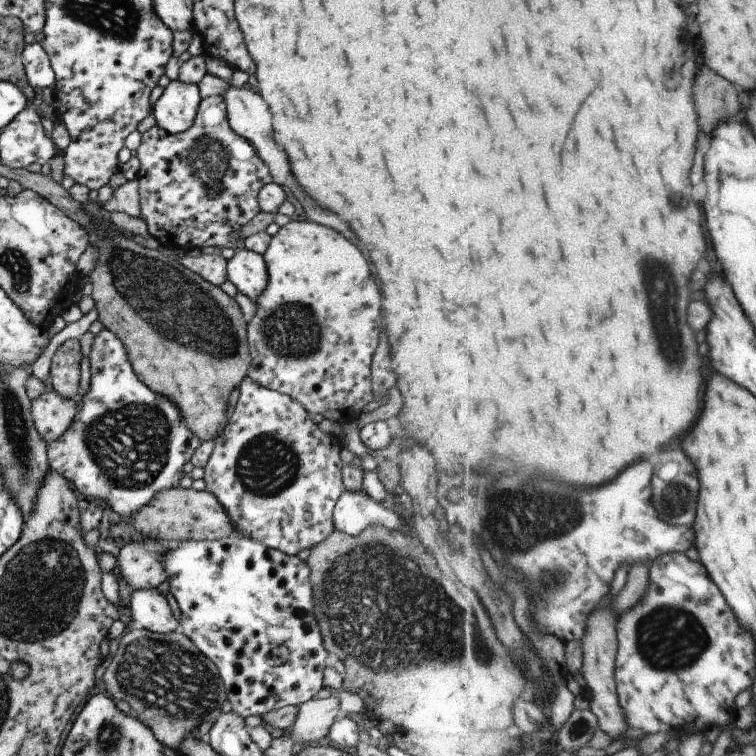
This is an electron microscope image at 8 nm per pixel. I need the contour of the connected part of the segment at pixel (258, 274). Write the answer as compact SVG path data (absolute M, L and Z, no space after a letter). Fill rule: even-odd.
M238 246L233 258L226 262L226 279L239 294L255 302L267 284L267 268L262 255Z

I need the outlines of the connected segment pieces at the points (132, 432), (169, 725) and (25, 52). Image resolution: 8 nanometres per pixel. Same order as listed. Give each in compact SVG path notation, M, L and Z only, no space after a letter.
M101 328L99 332L94 336L91 351L89 352L89 388L87 392L83 394L83 397L78 397L77 404L77 414L75 414L75 420L71 422L71 426L65 430L63 436L59 436L57 440L49 442L46 444L46 457L49 470L53 470L55 473L60 474L71 482L74 490L83 494L83 496L89 496L89 498L97 499L101 501L105 506L109 506L115 514L119 516L133 515L141 506L145 506L147 502L154 497L154 494L161 492L161 490L167 490L169 488L179 487L179 480L184 474L181 471L183 464L189 461L193 452L200 442L196 437L193 437L191 430L183 424L183 418L177 410L175 404L171 404L167 398L163 398L159 392L155 394L152 390L149 390L136 374L133 372L131 365L129 364L129 359L127 358L127 353L125 348L123 348L123 343L119 342L119 339L115 334L111 334L110 330L107 328Z
M142 628L123 634L101 683L112 699L127 702L130 713L173 751L195 726L227 710L226 692L215 665L178 630L152 633Z
M39 41L24 45L21 51L21 64L30 86L41 89L52 88L54 74L47 54L41 48Z

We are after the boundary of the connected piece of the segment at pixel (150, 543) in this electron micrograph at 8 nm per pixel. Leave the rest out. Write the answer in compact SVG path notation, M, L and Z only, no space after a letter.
M136 539L133 542L126 542L121 546L118 556L116 557L116 577L123 578L125 584L133 590L145 590L145 588L156 588L167 578L165 570L163 570L163 562L161 556L167 550L165 543L160 543L157 539Z

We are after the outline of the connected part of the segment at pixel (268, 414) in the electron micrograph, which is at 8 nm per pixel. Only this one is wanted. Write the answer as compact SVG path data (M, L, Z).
M244 377L238 386L233 413L214 438L213 448L203 469L204 489L213 494L227 513L235 533L255 539L267 548L296 555L303 548L318 545L333 528L332 510L343 491L337 436L324 433L313 423L297 401Z

